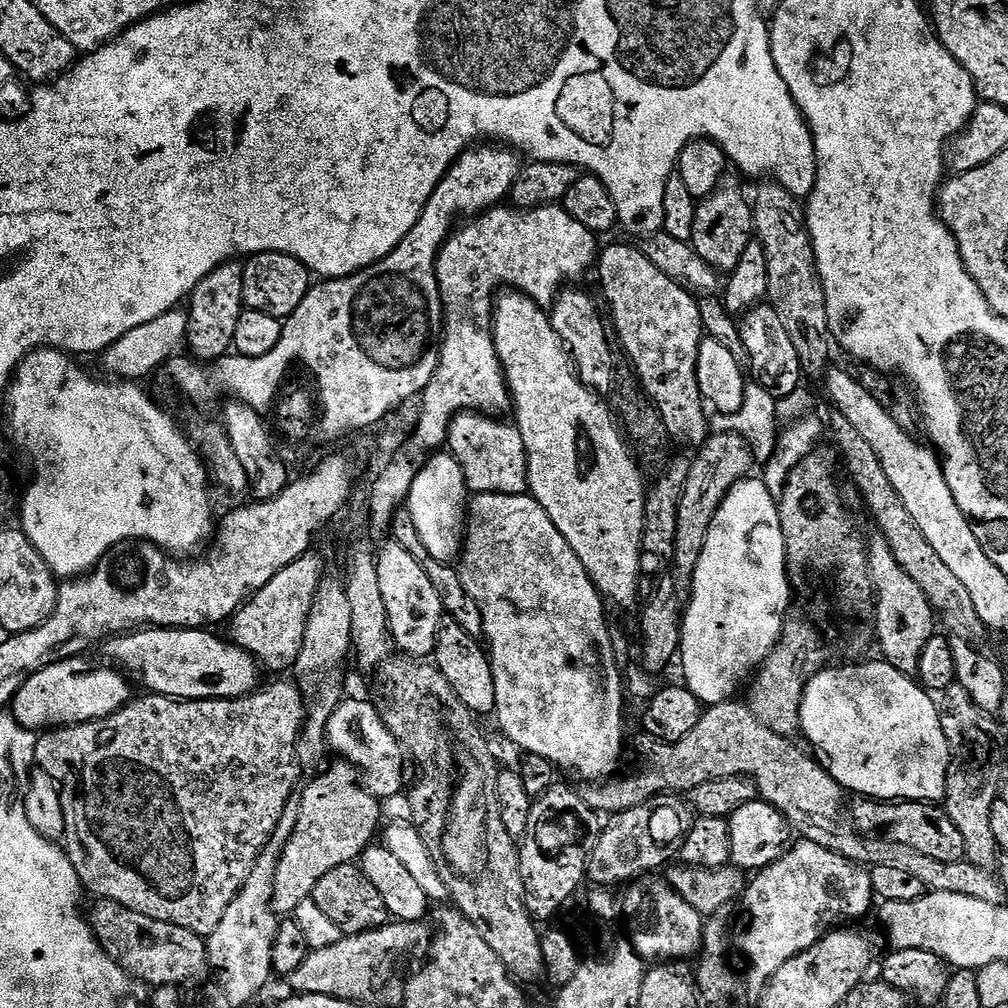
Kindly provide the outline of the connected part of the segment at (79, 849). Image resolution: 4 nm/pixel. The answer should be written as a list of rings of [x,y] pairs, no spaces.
[[[284,678],[277,680],[280,680],[277,684],[265,683],[259,690],[236,700],[171,700],[169,696],[143,694],[137,700],[136,697],[129,699],[124,707],[106,718],[48,730],[37,739],[36,764],[39,771],[50,774],[60,787],[62,814],[66,814],[64,840],[68,857],[81,884],[89,893],[93,892],[93,897],[113,900],[130,910],[138,910],[138,914],[146,914],[146,918],[158,918],[158,922],[186,926],[186,930],[194,930],[194,934],[205,938],[218,930],[218,922],[222,922],[226,906],[234,902],[246,878],[250,878],[254,862],[268,845],[268,839],[274,834],[286,806],[297,791],[296,743],[304,729],[306,701],[295,683],[287,684]]]

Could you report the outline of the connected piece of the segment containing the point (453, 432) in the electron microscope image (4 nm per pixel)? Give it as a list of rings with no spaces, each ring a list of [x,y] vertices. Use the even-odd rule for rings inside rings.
[[[459,412],[448,427],[446,448],[458,466],[462,466],[469,493],[493,492],[522,496],[528,492],[526,444],[522,442],[522,434],[515,423],[483,416],[480,412]]]

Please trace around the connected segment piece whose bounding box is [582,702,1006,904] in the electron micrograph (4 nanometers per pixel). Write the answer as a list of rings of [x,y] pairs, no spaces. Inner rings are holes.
[[[736,703],[705,707],[698,726],[678,742],[648,742],[640,752],[644,759],[640,772],[593,783],[585,787],[588,789],[583,789],[584,800],[597,813],[613,814],[630,810],[656,796],[691,794],[696,787],[714,779],[747,776],[756,784],[759,799],[775,806],[788,819],[789,825],[800,831],[803,839],[818,842],[818,846],[826,846],[826,850],[834,850],[861,866],[894,862],[898,870],[907,870],[921,879],[922,886],[929,892],[966,894],[966,898],[978,898],[981,902],[1005,903],[1006,890],[999,879],[989,869],[974,866],[966,858],[958,862],[938,862],[938,858],[918,854],[918,850],[910,850],[910,846],[901,844],[883,846],[872,852],[871,846],[864,844],[865,837],[852,823],[846,804],[844,808],[845,789],[840,787],[827,767],[819,759],[811,760],[802,749],[795,748],[789,737],[780,736],[770,730],[770,726],[758,722],[747,703]]]

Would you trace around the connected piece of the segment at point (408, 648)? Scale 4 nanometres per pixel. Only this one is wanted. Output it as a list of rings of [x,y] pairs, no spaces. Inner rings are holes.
[[[388,540],[382,548],[377,551],[376,564],[378,570],[378,581],[382,593],[382,599],[386,606],[388,631],[393,645],[403,654],[416,659],[425,659],[435,653],[437,634],[444,623],[444,606],[440,600],[437,589],[424,568],[409,554],[405,548],[393,540]]]

